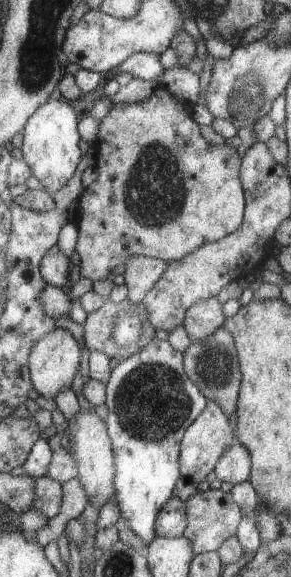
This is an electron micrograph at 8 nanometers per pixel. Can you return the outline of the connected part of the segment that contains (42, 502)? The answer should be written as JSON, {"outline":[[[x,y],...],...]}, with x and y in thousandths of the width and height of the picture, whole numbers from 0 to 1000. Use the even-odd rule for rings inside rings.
{"outline":[[[155,823],[120,828],[113,842],[120,863],[107,882],[137,886],[165,901],[199,893],[213,865],[210,837]]]}

